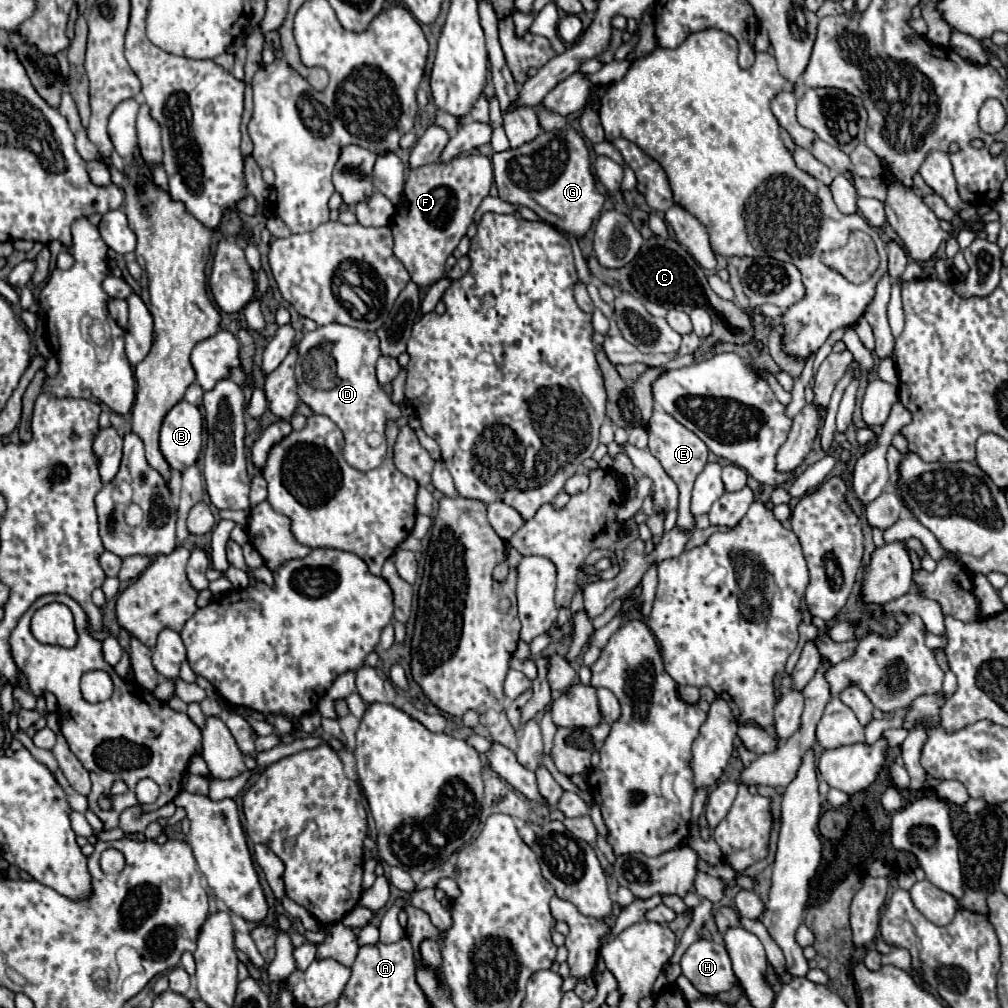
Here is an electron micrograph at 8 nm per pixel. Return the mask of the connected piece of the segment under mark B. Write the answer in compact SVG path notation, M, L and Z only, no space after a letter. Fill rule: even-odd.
M183 399L171 407L161 425L159 447L171 469L185 471L195 465L203 447L203 417L197 405Z

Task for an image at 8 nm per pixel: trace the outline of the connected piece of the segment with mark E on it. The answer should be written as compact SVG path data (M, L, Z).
M655 409L653 417L651 417L649 425L647 425L647 431L649 431L649 451L655 457L659 457L663 469L667 469L669 477L679 487L679 517L677 517L677 525L683 527L683 529L695 529L693 515L691 515L691 509L689 509L689 505L691 505L689 503L691 501L691 489L693 489L693 483L695 483L697 475L703 471L703 465L707 465L709 449L693 431L683 427L679 421L675 421L663 409Z

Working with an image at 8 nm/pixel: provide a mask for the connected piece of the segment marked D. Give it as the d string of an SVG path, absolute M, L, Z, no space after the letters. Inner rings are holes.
M339 323L323 325L317 327L311 333L305 333L303 339L299 341L299 359L295 367L297 383L299 383L299 397L305 405L309 405L315 413L331 417L337 427L345 435L345 449L343 457L345 461L359 469L359 471L369 471L381 465L385 459L387 443L385 443L385 423L389 419L397 419L401 415L399 407L391 403L389 395L381 389L375 377L375 363L379 359L379 341L375 341L375 333L371 331L361 331L355 327L345 327Z

